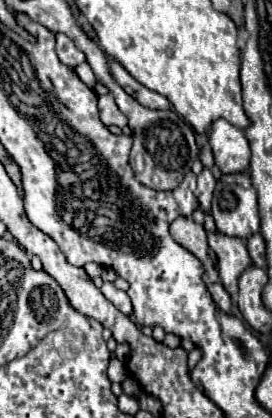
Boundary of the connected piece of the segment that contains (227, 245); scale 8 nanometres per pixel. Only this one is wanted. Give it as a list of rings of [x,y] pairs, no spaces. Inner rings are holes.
[[[210,232],[208,244],[216,252],[222,286],[226,288],[226,292],[230,296],[236,296],[238,294],[238,280],[240,280],[242,272],[248,266],[252,266],[250,254],[246,252],[246,240],[230,238],[220,232]]]

